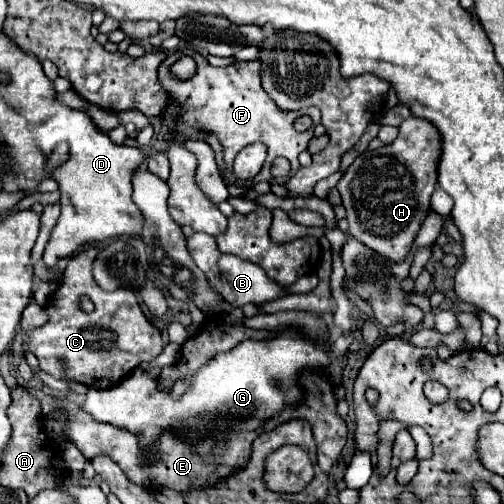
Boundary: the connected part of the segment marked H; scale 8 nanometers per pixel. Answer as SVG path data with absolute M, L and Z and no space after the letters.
M410 116L398 126L398 130L398 138L392 144L360 154L338 182L342 206L346 208L348 232L370 250L392 262L404 262L408 258L412 240L428 216L430 196L436 190L436 164L440 160L440 132L436 132L436 126L428 124L428 120Z

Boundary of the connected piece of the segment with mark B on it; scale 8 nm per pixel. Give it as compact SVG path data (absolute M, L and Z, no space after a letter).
M194 232L192 236L186 238L186 244L188 244L188 252L192 252L192 260L196 260L196 266L208 276L208 282L212 284L212 288L216 288L216 292L220 292L220 296L224 296L224 300L230 302L232 306L264 304L274 298L286 296L286 290L280 284L276 284L274 280L270 280L258 264L242 260L238 256L220 254L212 236Z

